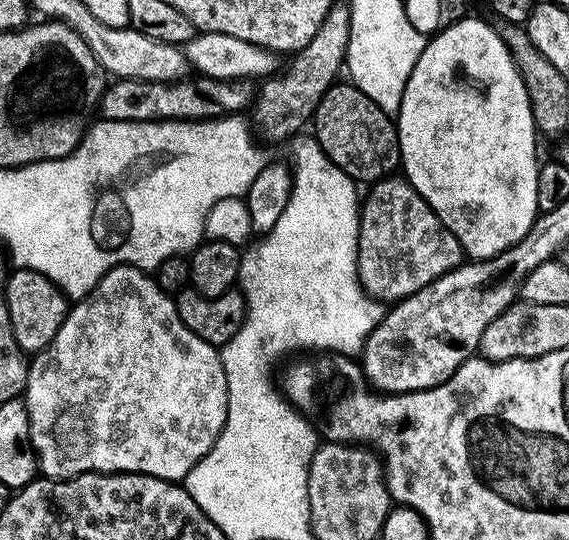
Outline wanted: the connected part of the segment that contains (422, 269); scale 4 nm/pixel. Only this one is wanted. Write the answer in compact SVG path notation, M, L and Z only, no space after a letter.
M384 177L368 189L371 190L362 198L359 215L359 281L372 297L383 303L398 302L464 260L459 241L445 236L441 219L406 177Z

